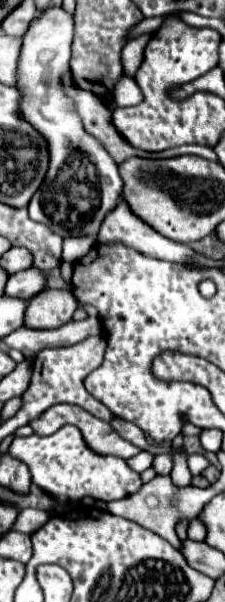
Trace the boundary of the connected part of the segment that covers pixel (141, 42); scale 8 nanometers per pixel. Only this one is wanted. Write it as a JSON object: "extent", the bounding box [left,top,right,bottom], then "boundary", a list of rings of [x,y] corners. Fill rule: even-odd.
{"extent":[121,34,151,77],"boundary":[[[151,34],[141,35],[126,43],[122,49],[121,61],[124,63],[124,73],[126,73],[128,77],[134,77],[134,75],[136,75],[136,71],[138,71],[138,67],[140,67],[140,63],[142,63],[144,49],[146,49],[150,38]]]}

